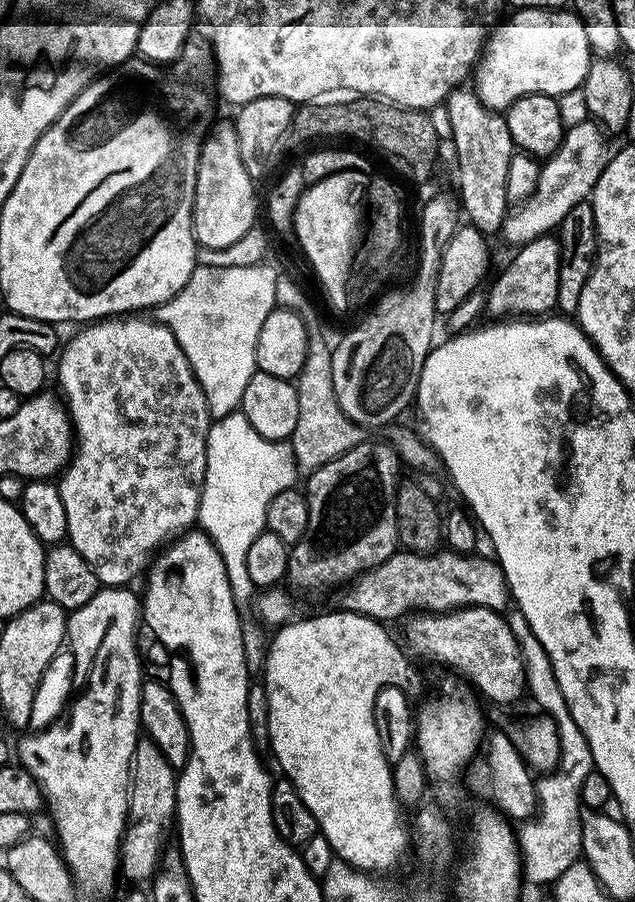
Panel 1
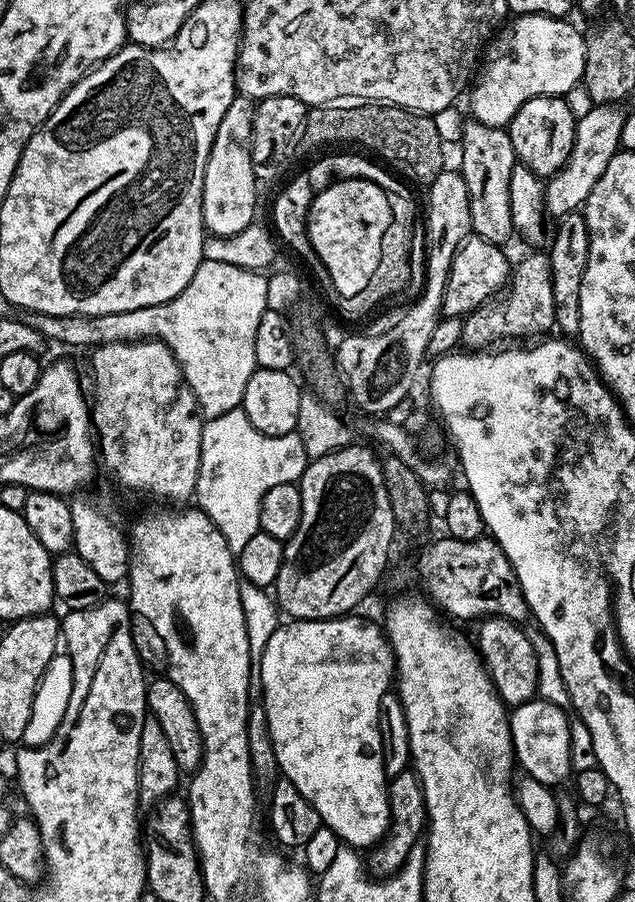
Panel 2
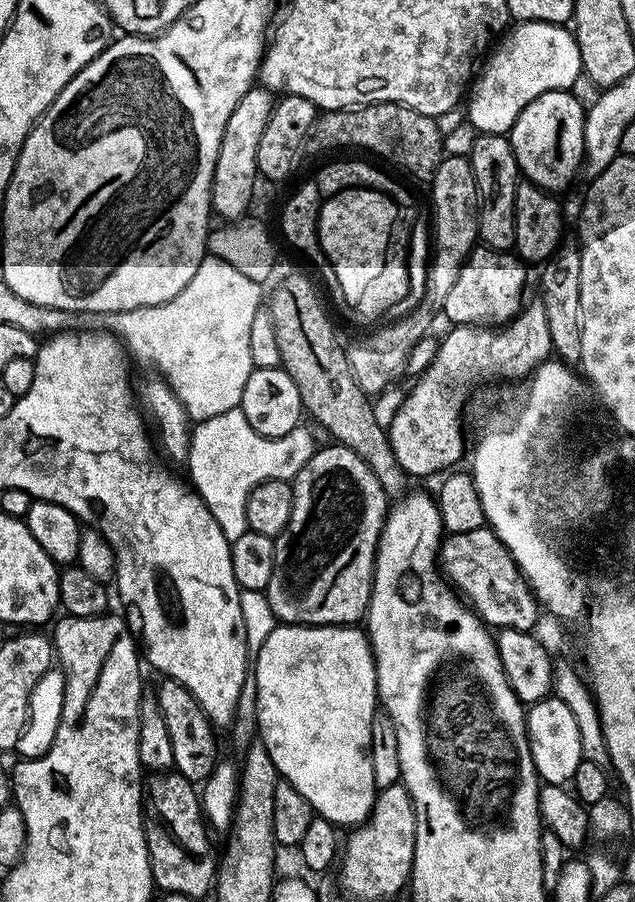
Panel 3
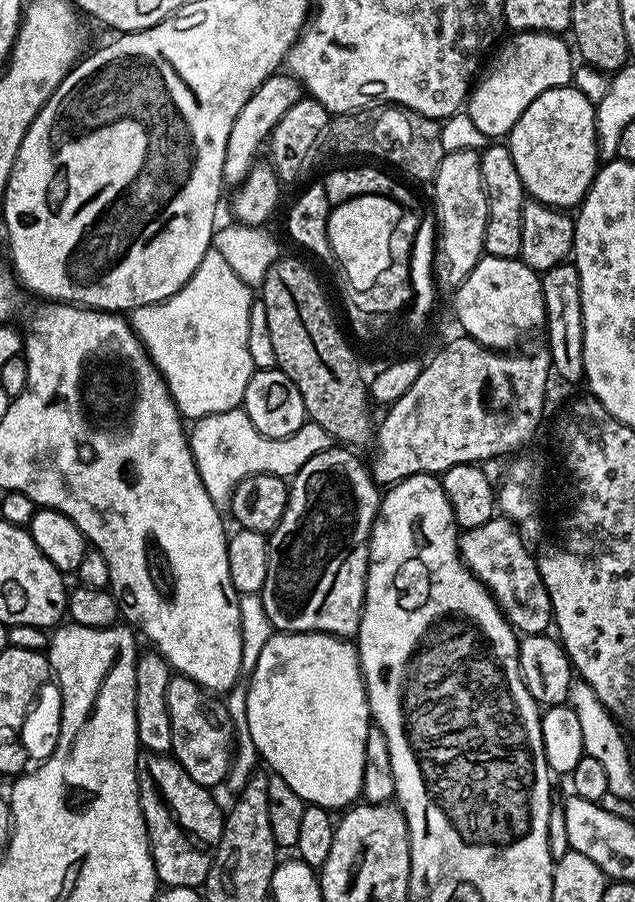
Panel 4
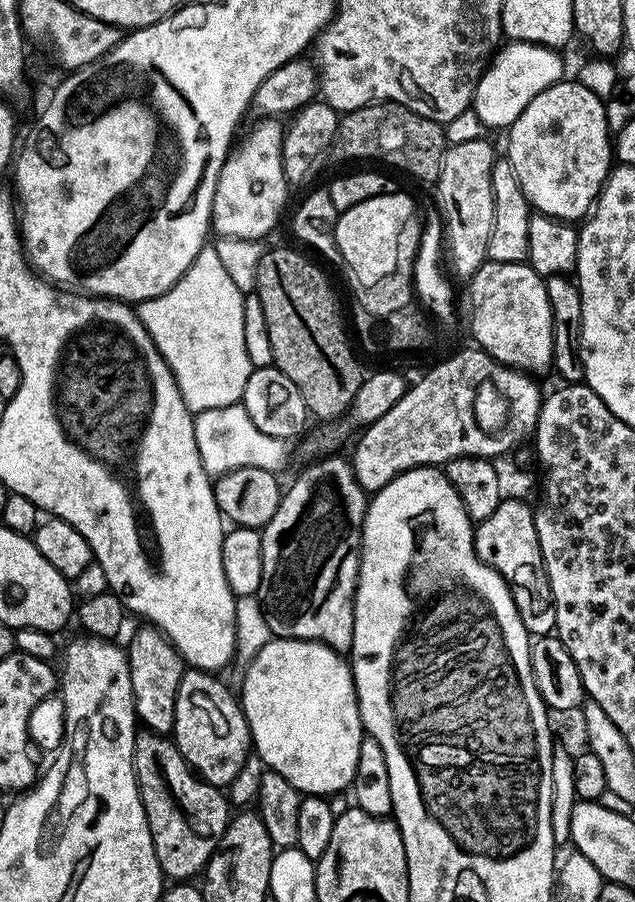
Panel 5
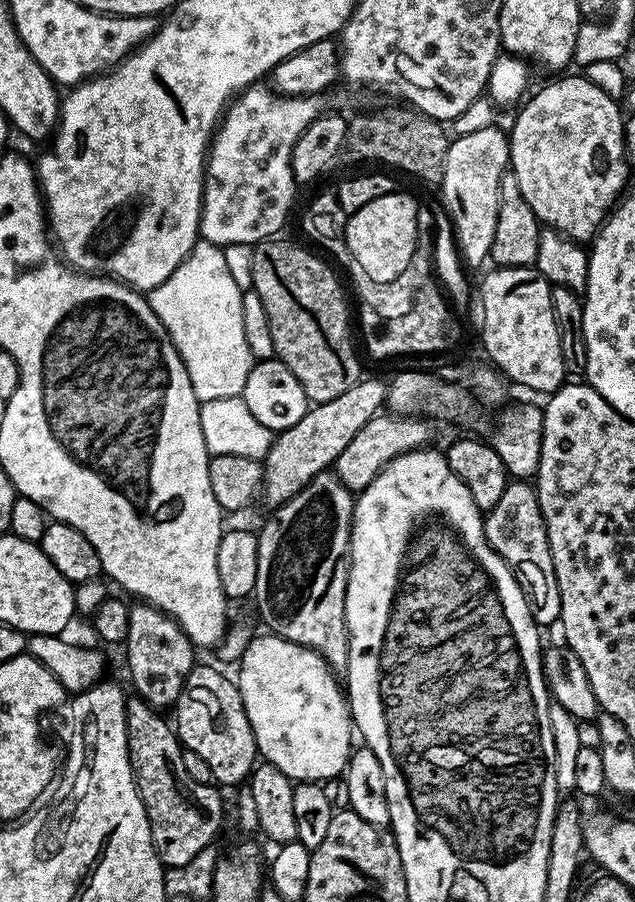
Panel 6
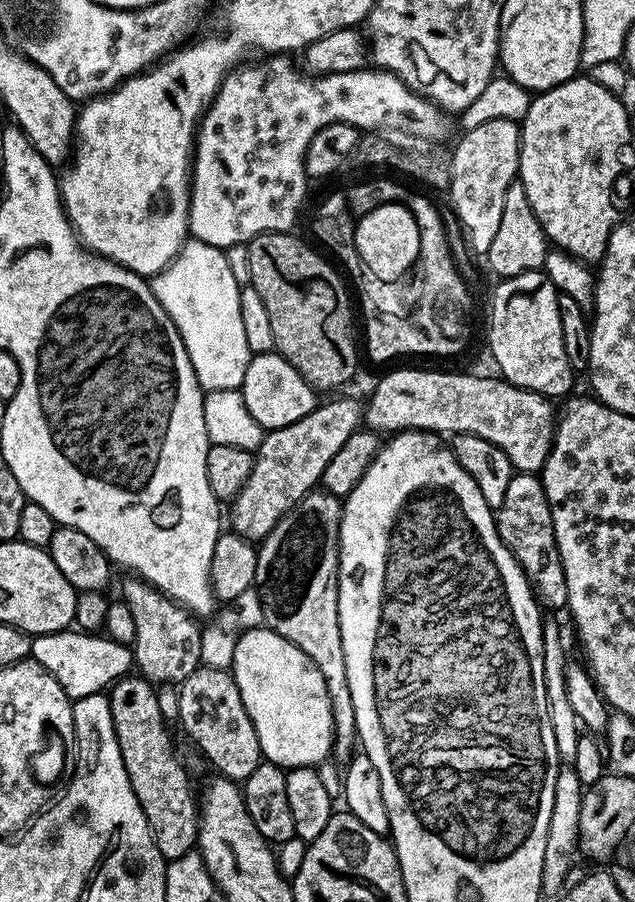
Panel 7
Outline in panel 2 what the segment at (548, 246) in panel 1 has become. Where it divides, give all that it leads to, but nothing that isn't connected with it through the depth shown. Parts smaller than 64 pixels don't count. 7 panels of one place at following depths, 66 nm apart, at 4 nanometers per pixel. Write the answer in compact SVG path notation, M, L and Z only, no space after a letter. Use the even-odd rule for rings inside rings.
M532 250L529 251L529 256L524 256L520 261L515 261L514 267L511 269L508 282L504 285L503 288L498 292L492 293L491 296L488 297L487 302L485 302L482 306L478 306L474 309L473 312L469 312L467 316L463 317L464 325L462 326L462 336L460 338L460 344L463 345L465 349L468 350L488 350L493 347L492 344L495 340L504 340L500 342L512 342L515 336L536 336L532 338L540 338L545 334L551 333L548 331L553 331L556 328L556 319L554 318L554 286L550 282L550 262L548 261L548 253L544 250Z

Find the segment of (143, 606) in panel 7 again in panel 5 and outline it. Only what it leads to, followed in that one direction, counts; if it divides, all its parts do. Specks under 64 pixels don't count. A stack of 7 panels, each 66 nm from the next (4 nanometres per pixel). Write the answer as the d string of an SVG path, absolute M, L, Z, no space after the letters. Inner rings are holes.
M151 626L140 627L144 628L138 629L133 634L132 641L126 644L132 693L136 699L136 719L147 731L168 734L174 726L174 702L178 694L178 682L186 670L186 665L180 657L180 651L173 646L172 641L160 629Z

